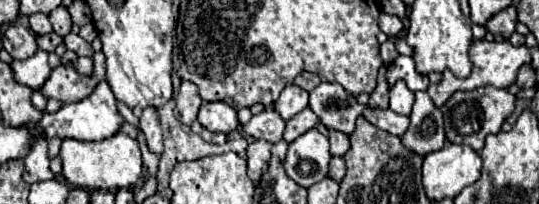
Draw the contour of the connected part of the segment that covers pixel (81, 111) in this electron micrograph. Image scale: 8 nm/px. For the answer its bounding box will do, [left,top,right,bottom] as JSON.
[34,81,122,141]

